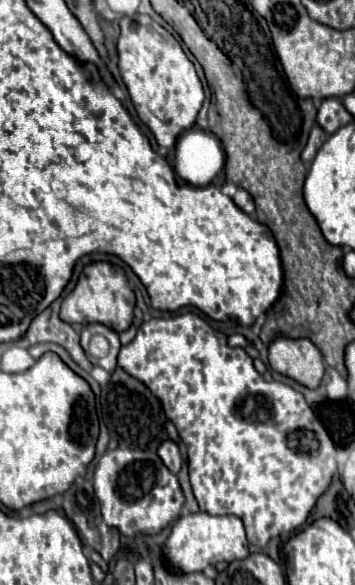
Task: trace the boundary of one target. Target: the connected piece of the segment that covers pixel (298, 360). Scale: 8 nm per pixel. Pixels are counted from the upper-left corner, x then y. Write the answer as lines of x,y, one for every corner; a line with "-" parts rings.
277,336
269,344
269,364
275,372
285,374
307,388
317,388
325,372
319,348
307,338
293,340

